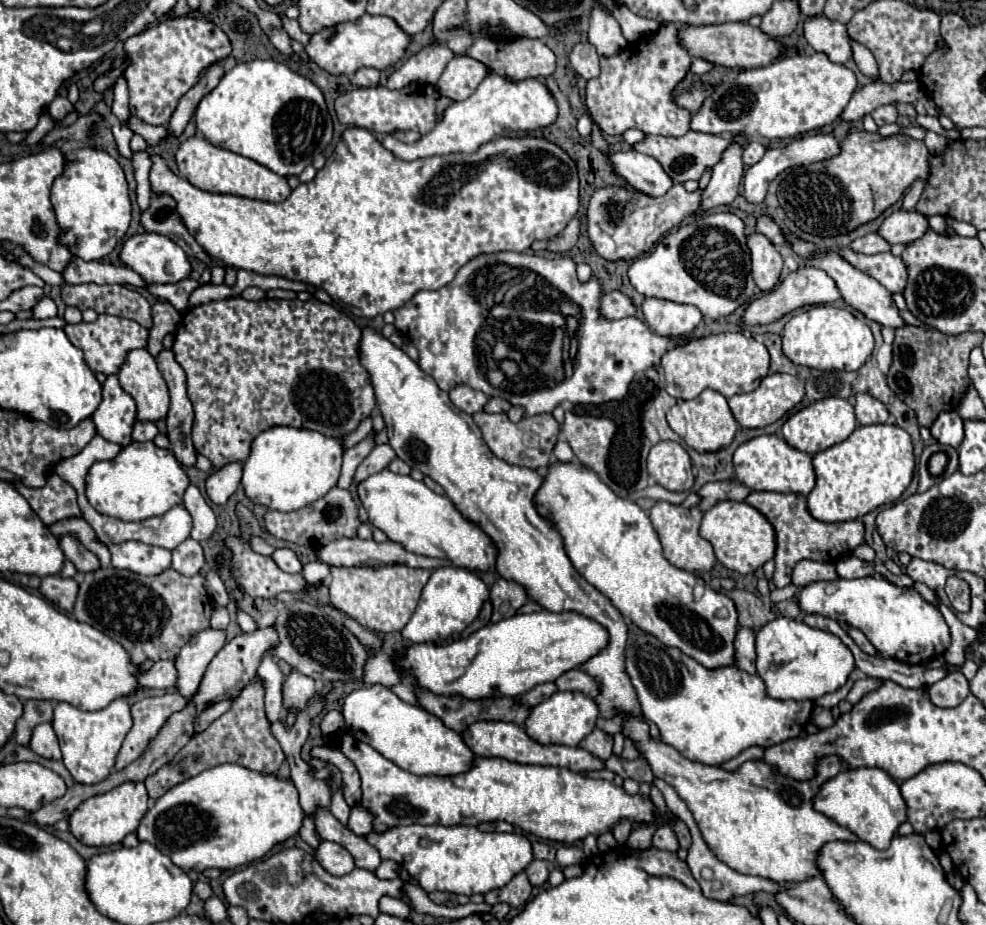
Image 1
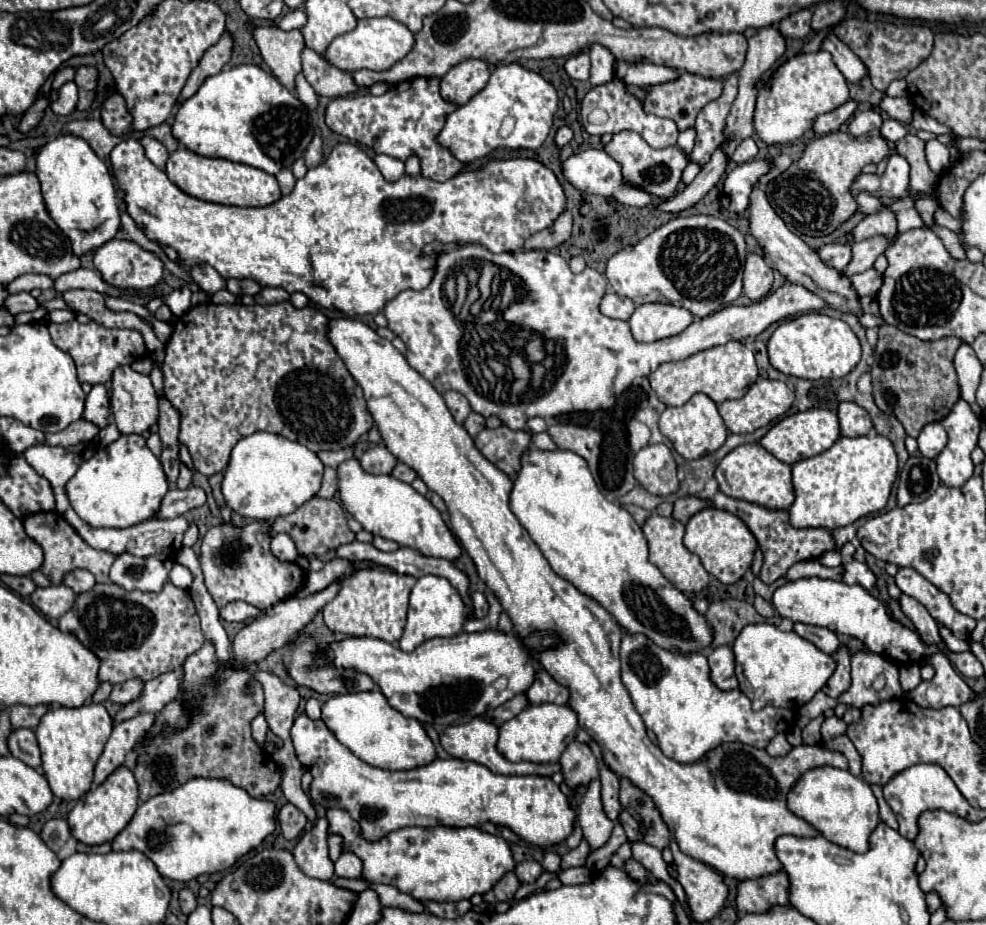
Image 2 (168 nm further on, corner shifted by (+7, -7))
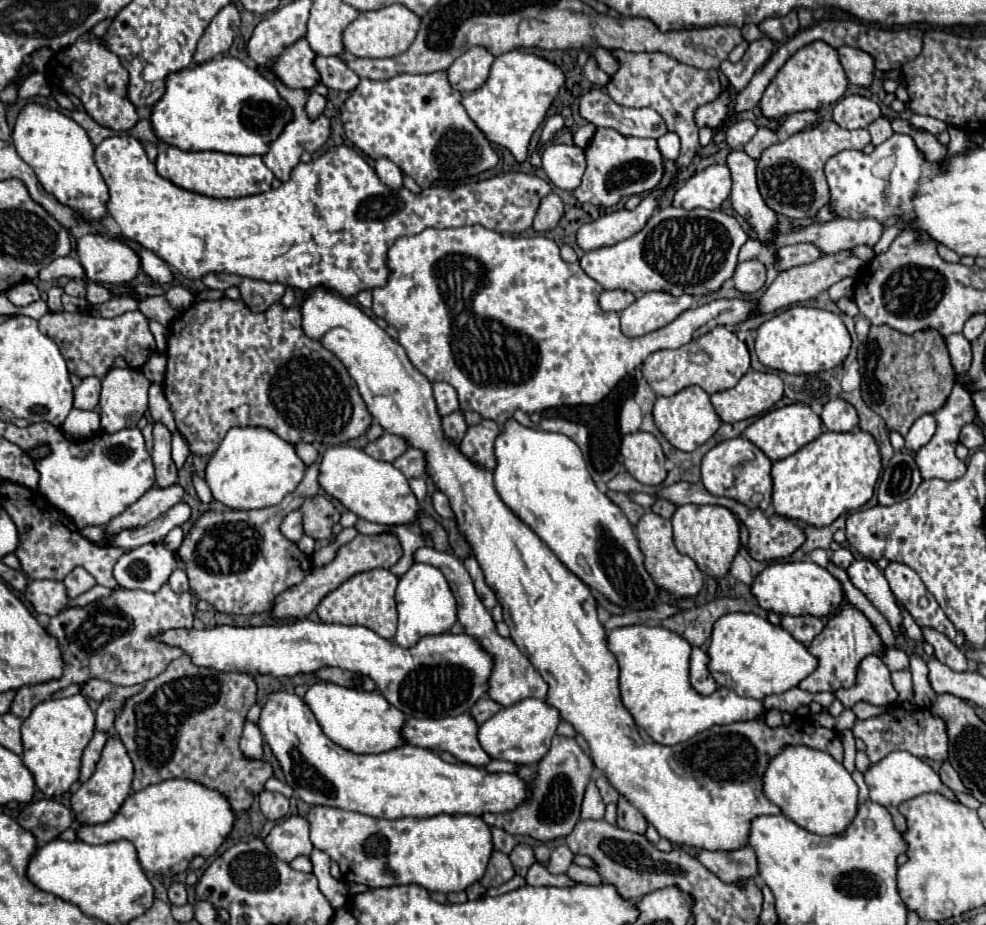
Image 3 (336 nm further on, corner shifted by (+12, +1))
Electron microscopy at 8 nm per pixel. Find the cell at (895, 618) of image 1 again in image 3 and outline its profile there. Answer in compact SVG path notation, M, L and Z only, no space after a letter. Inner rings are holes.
M790 561L790 563L774 563L768 565L752 583L752 593L758 599L758 605L766 611L774 611L780 615L814 615L814 617L830 617L840 611L844 605L844 589L842 583L824 567L812 561Z

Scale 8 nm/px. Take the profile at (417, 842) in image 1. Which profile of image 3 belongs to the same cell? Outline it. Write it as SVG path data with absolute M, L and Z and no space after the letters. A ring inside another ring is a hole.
M316 805L308 813L310 821L310 841L316 849L328 853L342 871L344 881L366 883L372 889L376 887L394 887L394 885L410 885L416 883L428 891L452 893L464 891L472 883L480 881L488 861L494 853L492 831L490 827L476 815L436 815L428 819L374 819L368 815L342 811L336 807Z

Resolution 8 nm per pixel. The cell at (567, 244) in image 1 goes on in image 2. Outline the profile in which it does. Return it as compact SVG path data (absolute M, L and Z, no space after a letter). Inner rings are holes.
M563 211L551 227L531 235L527 241L525 241L525 249L553 249L553 247L559 247L563 241L567 241L571 237L571 225L573 225L573 219L571 219L571 213L569 211Z

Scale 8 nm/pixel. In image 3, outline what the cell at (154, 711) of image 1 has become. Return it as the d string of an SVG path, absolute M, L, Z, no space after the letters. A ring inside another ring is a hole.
M96 731L96 733L94 733L92 741L88 743L88 747L84 749L84 755L82 755L80 783L88 781L88 779L90 779L90 775L94 773L96 763L98 763L98 759L100 759L102 749L104 749L104 745L106 745L106 741L108 741L108 739L110 739L110 733L106 733L106 731Z

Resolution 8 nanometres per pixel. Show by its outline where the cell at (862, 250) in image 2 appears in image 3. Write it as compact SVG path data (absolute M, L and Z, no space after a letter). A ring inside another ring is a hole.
M850 249L834 253L834 255L824 255L820 259L816 259L810 265L800 265L800 267L792 267L782 271L776 281L768 287L768 291L758 299L758 307L760 313L772 313L776 309L784 309L788 305L796 305L796 303L804 303L814 299L818 293L826 291L830 285L834 285L836 281L844 279L844 277L858 277L862 269L862 259L858 259Z

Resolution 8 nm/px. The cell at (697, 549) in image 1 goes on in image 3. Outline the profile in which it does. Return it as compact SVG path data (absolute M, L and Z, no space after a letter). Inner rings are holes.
M646 511L638 525L636 525L636 537L640 543L640 549L644 553L644 565L650 571L650 575L654 577L654 583L660 589L670 591L674 597L688 597L688 595L696 595L702 585L704 585L704 575L698 569L698 565L694 563L694 559L690 559L688 555L682 555L672 539L672 523L652 511Z

